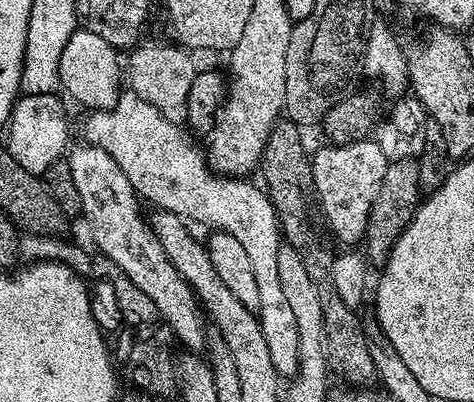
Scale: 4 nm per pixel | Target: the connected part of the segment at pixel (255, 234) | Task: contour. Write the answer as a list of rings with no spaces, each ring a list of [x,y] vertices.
[[[130,89],[120,95],[113,108],[93,110],[88,116],[84,123],[84,135],[88,138],[85,140],[118,161],[118,169],[126,173],[126,181],[130,181],[141,200],[149,199],[153,208],[169,211],[193,224],[205,223],[208,229],[230,233],[245,247],[258,284],[258,318],[270,348],[270,359],[280,376],[295,376],[300,370],[298,325],[278,279],[282,230],[272,200],[259,186],[248,183],[252,181],[247,178],[216,174],[208,165],[205,148],[201,144],[199,147],[187,130],[162,117],[154,105],[142,101]]]

